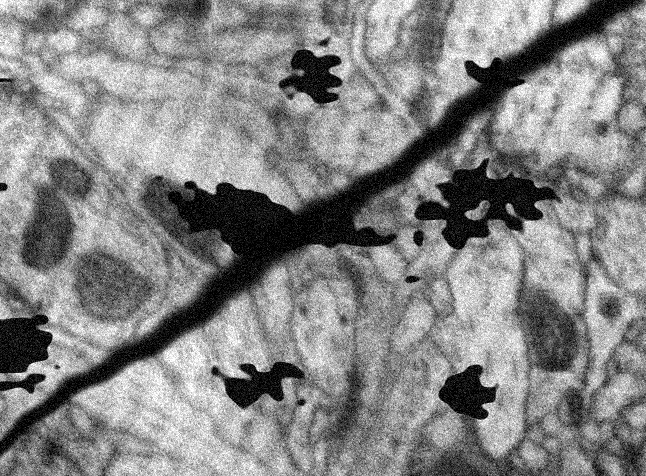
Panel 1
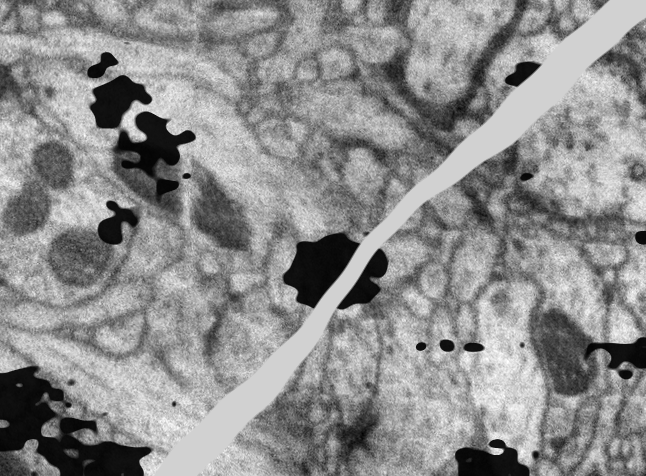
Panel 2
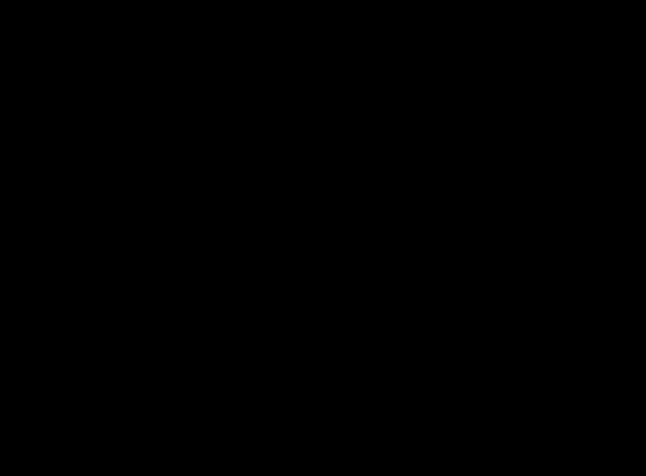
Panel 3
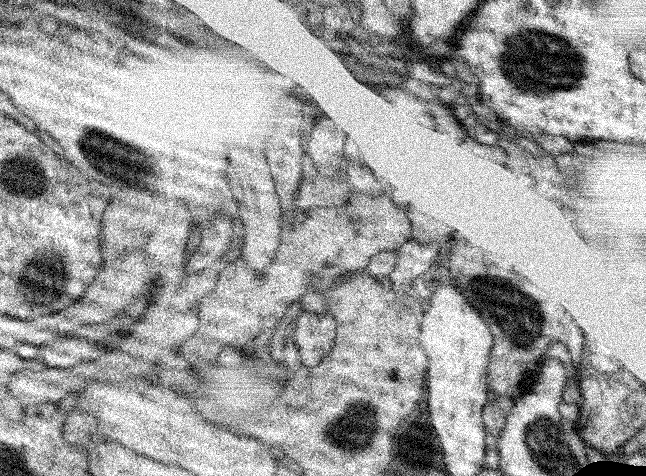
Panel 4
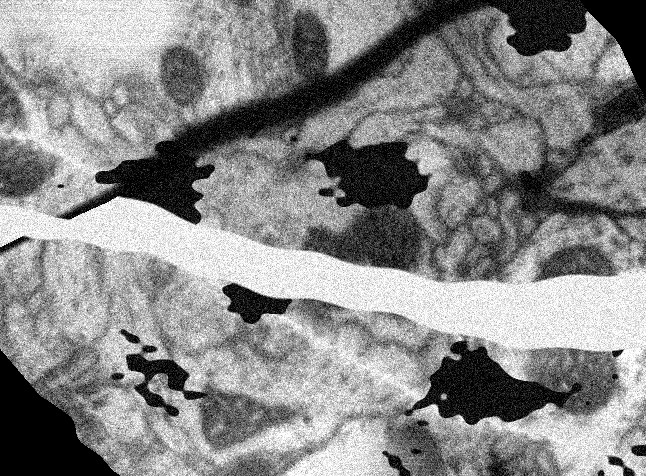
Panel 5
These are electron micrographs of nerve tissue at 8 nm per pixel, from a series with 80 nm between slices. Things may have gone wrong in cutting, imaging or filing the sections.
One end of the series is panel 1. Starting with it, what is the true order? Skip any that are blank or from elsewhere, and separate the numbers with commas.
1, 2, 4, 5

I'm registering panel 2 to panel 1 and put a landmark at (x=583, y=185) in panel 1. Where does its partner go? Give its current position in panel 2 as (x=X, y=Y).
(x=618, y=229)

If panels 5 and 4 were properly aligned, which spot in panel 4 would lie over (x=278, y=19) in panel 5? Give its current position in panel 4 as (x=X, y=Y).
(x=67, y=161)

